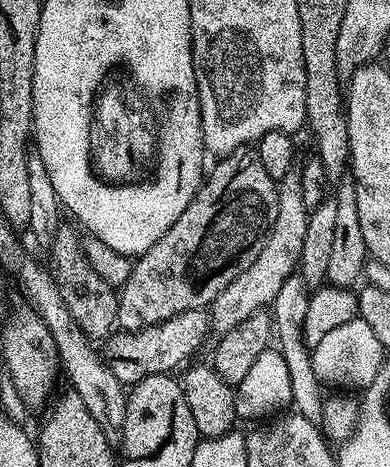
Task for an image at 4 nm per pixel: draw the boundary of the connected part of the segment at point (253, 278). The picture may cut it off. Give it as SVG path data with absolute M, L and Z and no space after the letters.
M298 173L286 174L283 181L278 183L277 189L279 192L277 196L277 220L273 220L273 228L268 232L265 240L265 248L261 248L257 260L253 260L253 264L249 264L249 268L245 272L241 272L241 276L237 276L237 280L233 280L233 284L229 284L229 288L225 288L209 307L211 330L216 335L229 332L229 328L233 328L237 324L241 324L241 320L253 316L253 312L267 310L272 305L277 292L280 291L281 284L293 275L299 265L301 248L305 245L305 224L309 212L305 208L305 200L301 200L301 184L299 183Z

